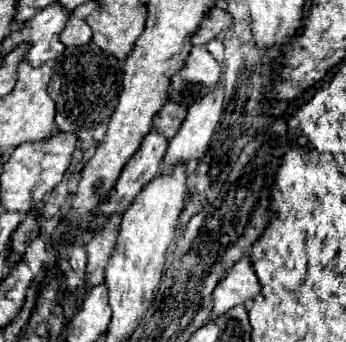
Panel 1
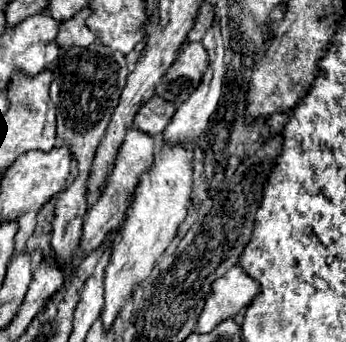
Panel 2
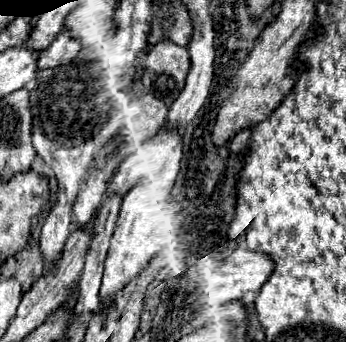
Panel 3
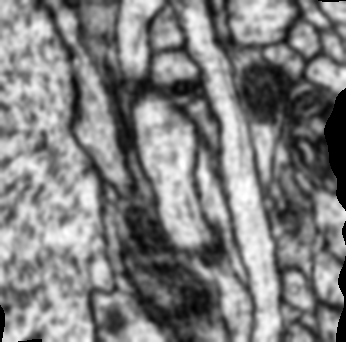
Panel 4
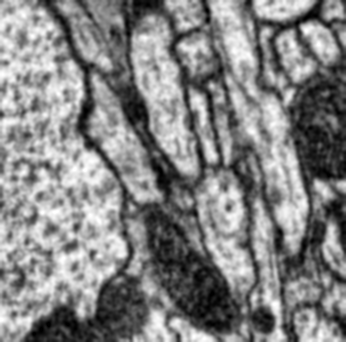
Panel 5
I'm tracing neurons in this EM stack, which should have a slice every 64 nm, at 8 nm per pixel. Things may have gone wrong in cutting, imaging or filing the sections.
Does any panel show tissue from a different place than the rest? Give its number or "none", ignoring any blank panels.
none

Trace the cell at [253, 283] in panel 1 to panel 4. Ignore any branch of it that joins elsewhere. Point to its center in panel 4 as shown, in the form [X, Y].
[118, 323]

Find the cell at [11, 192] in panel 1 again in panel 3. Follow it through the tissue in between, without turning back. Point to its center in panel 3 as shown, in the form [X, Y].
[4, 216]

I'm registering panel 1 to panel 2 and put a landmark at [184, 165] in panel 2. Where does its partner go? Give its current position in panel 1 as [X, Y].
[187, 166]

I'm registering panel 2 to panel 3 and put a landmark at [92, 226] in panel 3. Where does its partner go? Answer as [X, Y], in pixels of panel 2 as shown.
[108, 205]

